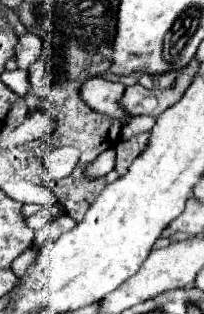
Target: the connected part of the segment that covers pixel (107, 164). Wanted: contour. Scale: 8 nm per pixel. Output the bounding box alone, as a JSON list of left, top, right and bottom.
[84,148,116,178]

